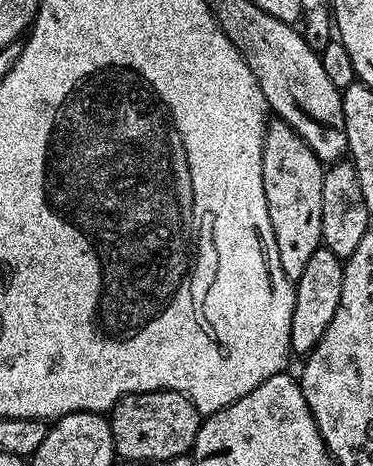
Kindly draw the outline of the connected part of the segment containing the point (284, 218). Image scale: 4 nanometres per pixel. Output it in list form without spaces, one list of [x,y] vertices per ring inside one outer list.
[[[268,120],[267,134],[263,140],[263,186],[281,271],[285,271],[287,278],[296,283],[308,266],[308,260],[323,244],[321,187],[324,173],[299,173],[299,165],[293,163],[293,134],[293,127],[285,122]]]

